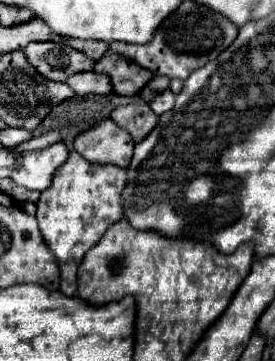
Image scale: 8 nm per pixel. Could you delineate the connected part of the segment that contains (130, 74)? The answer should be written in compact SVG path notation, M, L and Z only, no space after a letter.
M107 54L95 64L95 72L109 74L113 88L117 94L123 96L135 96L141 92L141 88L153 78L151 70L145 70L143 66L135 66L125 56L119 54Z

